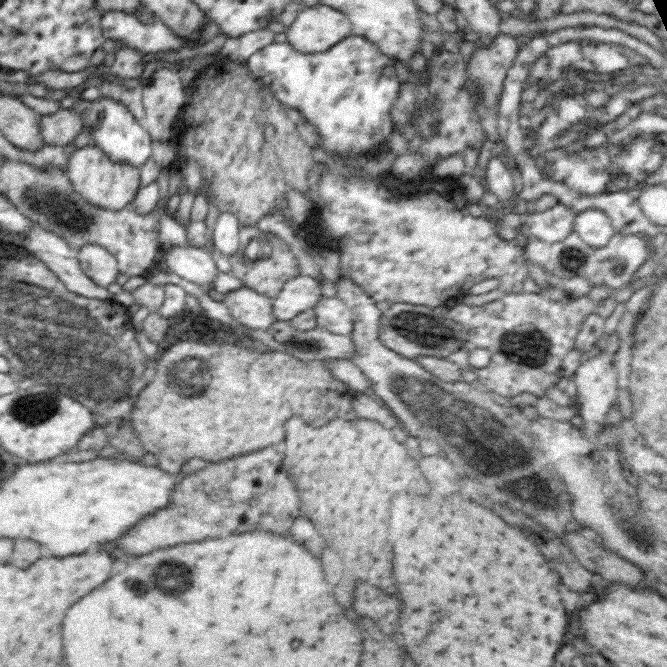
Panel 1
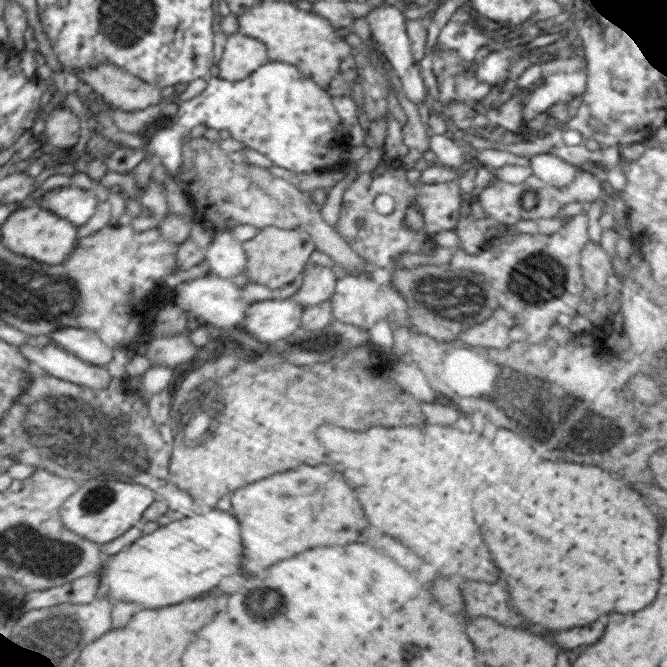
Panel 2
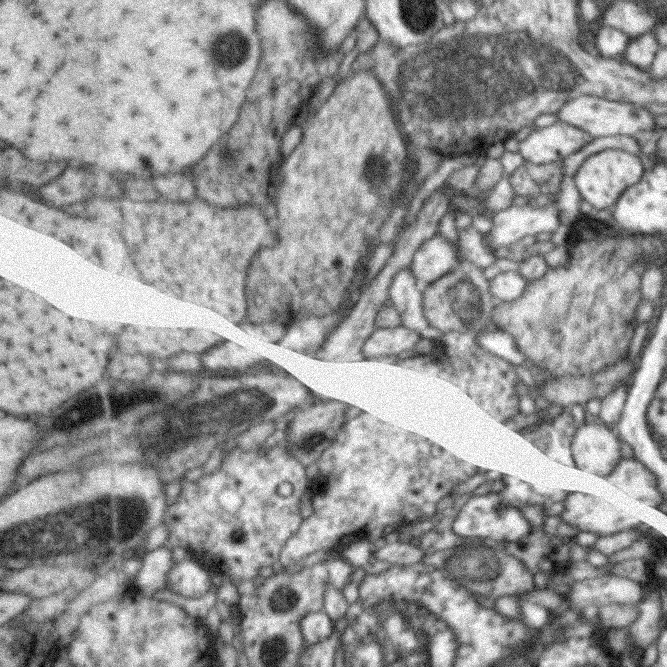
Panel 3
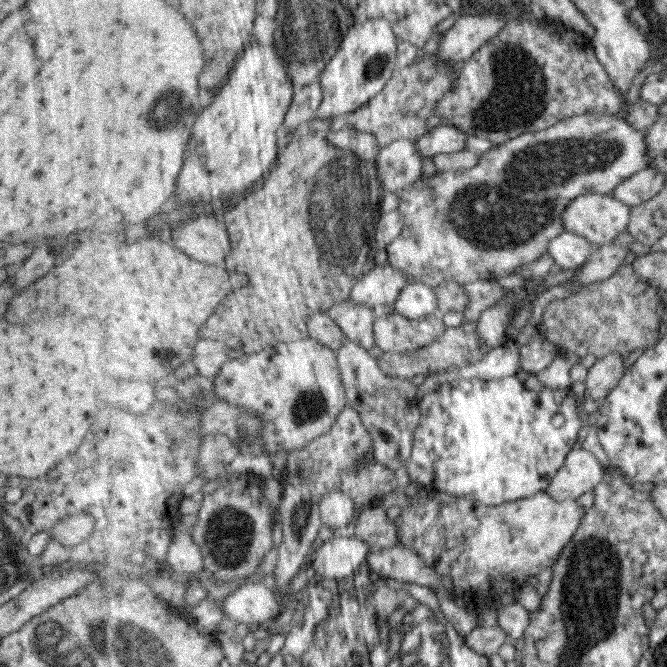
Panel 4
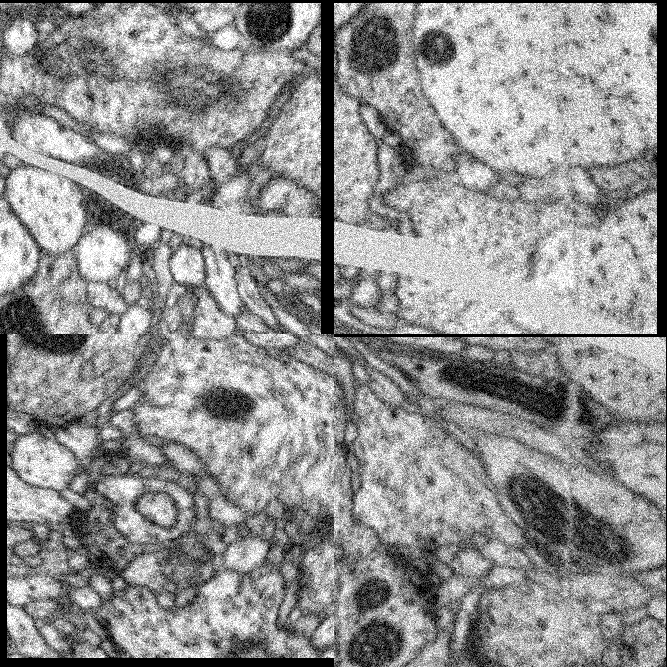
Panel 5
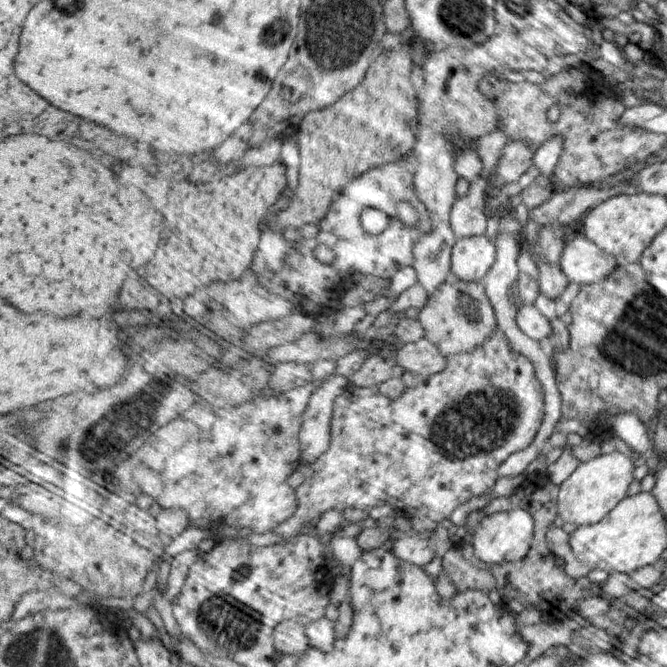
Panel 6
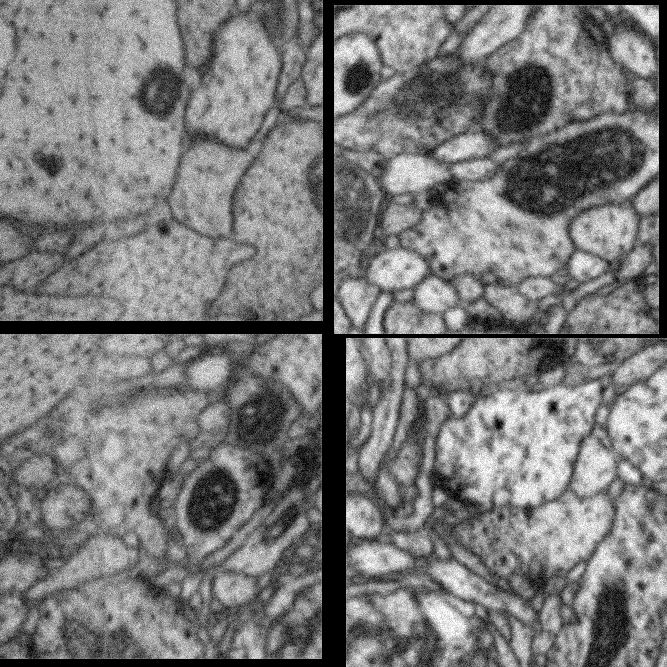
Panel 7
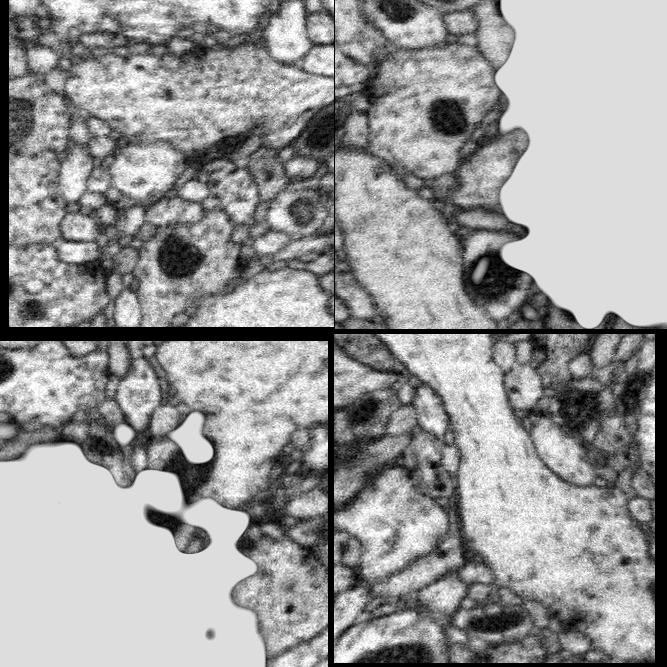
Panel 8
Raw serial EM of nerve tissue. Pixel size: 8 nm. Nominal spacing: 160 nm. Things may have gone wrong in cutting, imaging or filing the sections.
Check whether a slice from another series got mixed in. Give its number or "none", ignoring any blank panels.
8

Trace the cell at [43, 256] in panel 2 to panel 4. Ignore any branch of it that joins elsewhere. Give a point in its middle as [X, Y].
[600, 217]

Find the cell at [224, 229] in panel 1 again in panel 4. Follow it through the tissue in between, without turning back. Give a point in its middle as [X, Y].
[419, 301]

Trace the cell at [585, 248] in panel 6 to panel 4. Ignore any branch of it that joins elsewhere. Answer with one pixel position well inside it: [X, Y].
[383, 285]

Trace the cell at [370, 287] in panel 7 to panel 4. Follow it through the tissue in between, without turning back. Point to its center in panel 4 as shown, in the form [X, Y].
[358, 322]

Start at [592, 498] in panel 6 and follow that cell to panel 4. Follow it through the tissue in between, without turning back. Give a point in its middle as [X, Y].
[582, 472]

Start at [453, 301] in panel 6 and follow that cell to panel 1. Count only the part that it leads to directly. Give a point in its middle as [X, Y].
[264, 261]

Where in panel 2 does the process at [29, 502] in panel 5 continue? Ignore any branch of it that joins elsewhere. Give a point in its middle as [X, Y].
[309, 42]

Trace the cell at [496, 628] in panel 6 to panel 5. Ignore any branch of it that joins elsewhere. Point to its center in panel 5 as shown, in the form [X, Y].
[226, 652]

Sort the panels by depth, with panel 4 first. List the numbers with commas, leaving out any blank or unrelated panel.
4, 7, 2, 1, 3, 5, 6

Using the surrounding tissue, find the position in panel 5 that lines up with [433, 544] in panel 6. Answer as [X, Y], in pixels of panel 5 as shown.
[209, 537]

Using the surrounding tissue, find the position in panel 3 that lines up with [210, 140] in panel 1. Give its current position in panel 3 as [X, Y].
[569, 300]

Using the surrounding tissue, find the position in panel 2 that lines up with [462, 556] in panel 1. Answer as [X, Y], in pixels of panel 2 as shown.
[537, 522]

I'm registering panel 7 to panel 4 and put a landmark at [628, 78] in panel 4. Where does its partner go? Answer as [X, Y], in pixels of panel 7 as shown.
[631, 73]

